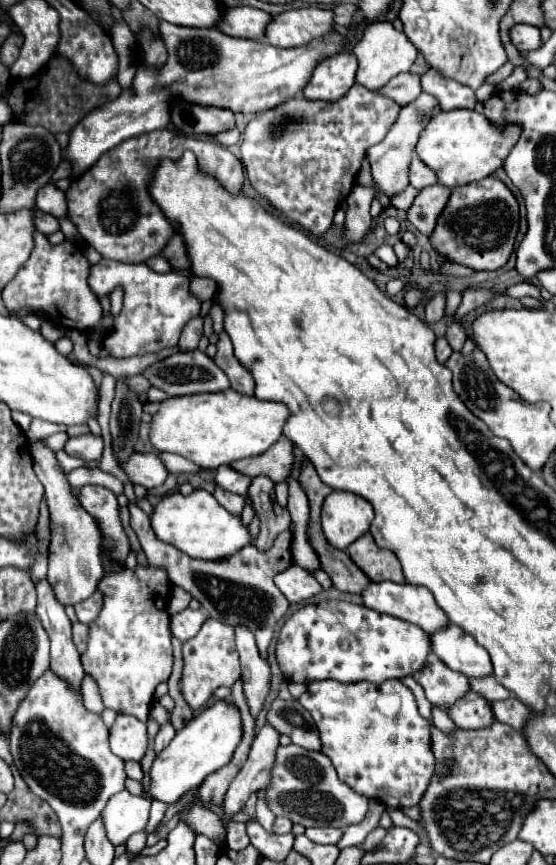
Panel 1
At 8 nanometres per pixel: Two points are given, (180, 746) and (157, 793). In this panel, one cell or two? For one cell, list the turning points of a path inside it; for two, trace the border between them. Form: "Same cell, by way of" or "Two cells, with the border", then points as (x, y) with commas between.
Same cell, by way of (170, 770)

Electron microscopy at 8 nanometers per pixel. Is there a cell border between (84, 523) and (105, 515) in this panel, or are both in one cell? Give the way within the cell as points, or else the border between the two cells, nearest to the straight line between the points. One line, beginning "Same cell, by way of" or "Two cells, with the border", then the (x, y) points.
Two cells, with the border (77, 497), (77, 501), (82, 503), (86, 512), (95, 518), (97, 525), (100, 527), (102, 533), (101, 559), (105, 573)

